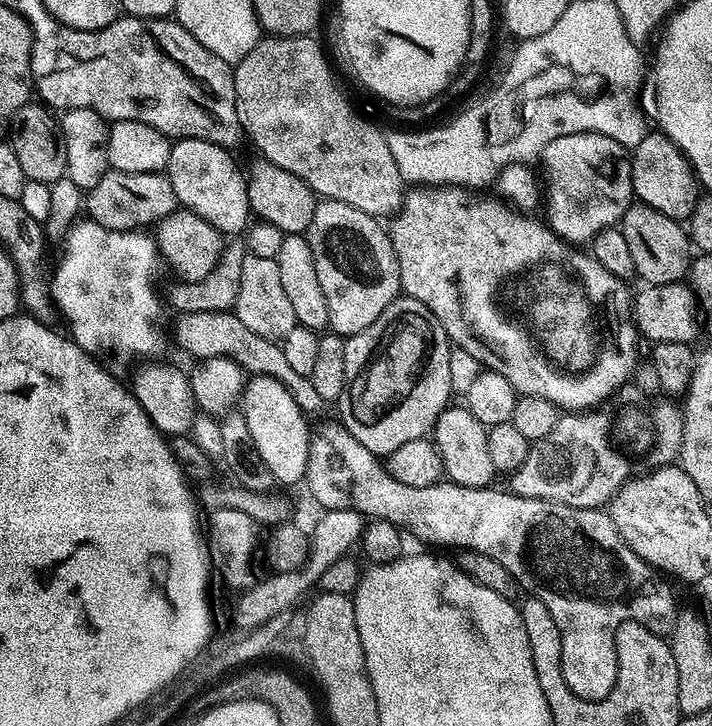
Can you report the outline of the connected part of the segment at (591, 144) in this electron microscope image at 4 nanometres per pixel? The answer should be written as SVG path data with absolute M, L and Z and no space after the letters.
M579 132L566 134L562 138L554 138L554 142L550 142L544 148L543 164L542 180L546 185L546 204L548 200L546 223L569 244L587 245L598 230L619 225L624 218L624 211L627 210L629 204L633 203L632 158L629 149L622 147L614 138L597 132Z

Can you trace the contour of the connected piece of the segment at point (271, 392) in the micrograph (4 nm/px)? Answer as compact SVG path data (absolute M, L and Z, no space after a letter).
M252 376L243 386L242 411L246 426L250 426L250 438L254 438L258 454L262 454L262 462L270 466L273 481L299 485L306 474L310 424L304 421L305 413L294 402L290 390L269 376Z

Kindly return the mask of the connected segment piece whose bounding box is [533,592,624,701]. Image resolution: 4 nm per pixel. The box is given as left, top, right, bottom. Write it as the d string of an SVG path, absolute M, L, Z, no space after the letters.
M544 592L534 593L533 598L544 602L552 616L561 640L561 670L568 688L586 701L605 700L617 682L615 638L624 612L620 608L600 608L600 604L580 604L580 600L560 600L560 596L544 596Z

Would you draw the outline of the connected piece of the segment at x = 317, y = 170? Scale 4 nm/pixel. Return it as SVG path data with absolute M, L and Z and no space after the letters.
M265 35L246 58L242 58L235 64L232 77L234 78L234 90L236 91L236 105L238 106L238 118L243 133L252 138L256 143L256 148L260 151L263 159L270 161L276 166L282 166L290 174L302 178L309 188L316 193L317 197L326 200L337 200L346 202L358 210L377 218L388 218L395 213L403 203L406 195L406 182L398 170L398 162L394 162L394 154L390 154L387 135L379 132L370 121L364 116L359 116L354 109L348 105L348 100L336 89L336 80L332 77L332 68L328 65L328 60L324 57L324 52L320 49L320 44L311 35L307 36L269 36Z

